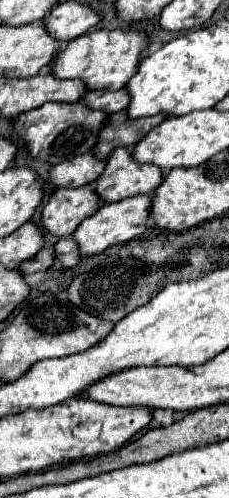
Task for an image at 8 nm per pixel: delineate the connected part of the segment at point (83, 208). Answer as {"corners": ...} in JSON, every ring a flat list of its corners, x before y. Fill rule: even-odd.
{"corners":[[92,185,78,189,56,189,42,211,42,225,48,233,66,237,76,231,80,221,92,217,100,207]]}

